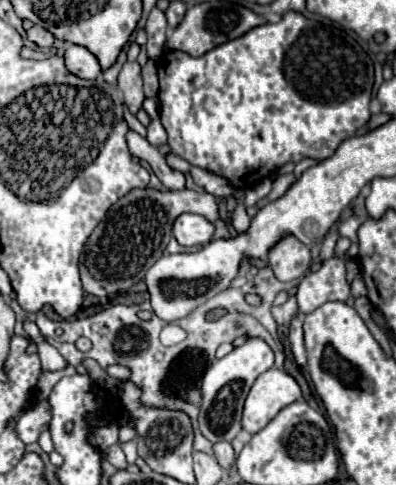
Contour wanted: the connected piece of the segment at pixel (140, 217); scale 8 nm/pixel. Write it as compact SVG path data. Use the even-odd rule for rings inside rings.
M134 189L120 197L106 217L96 225L88 237L80 257L80 277L84 291L96 297L126 291L140 283L146 271L164 255L164 249L172 237L172 225L182 213L198 213L210 221L218 219L218 203L210 193L182 191L158 191L158 189Z

